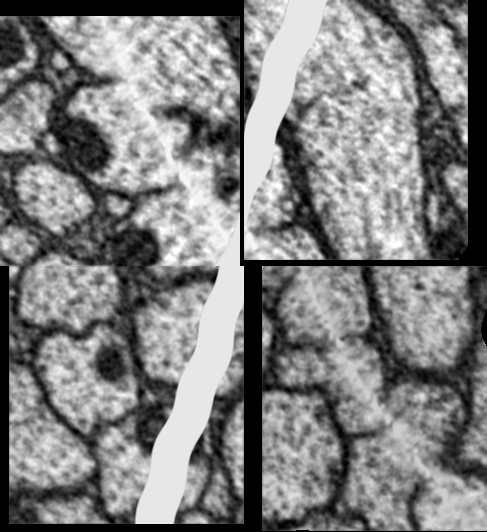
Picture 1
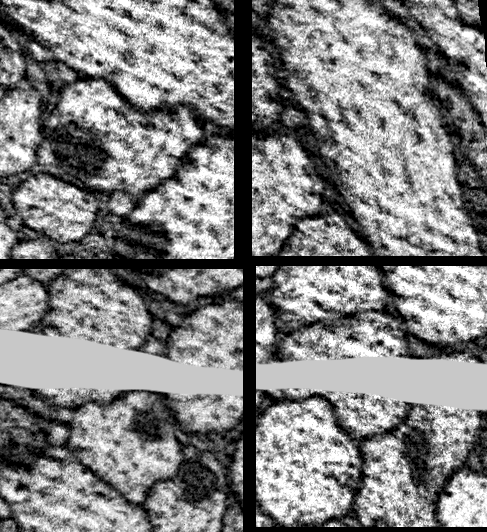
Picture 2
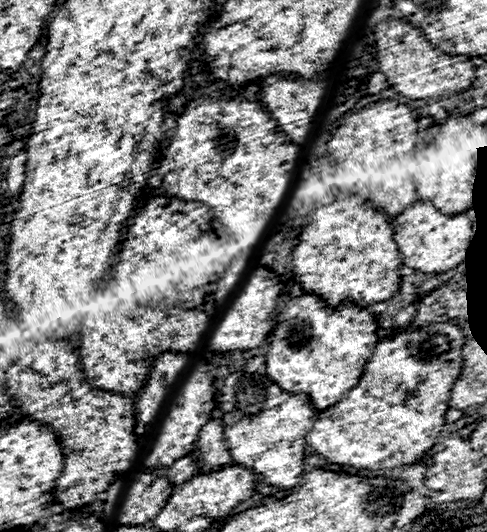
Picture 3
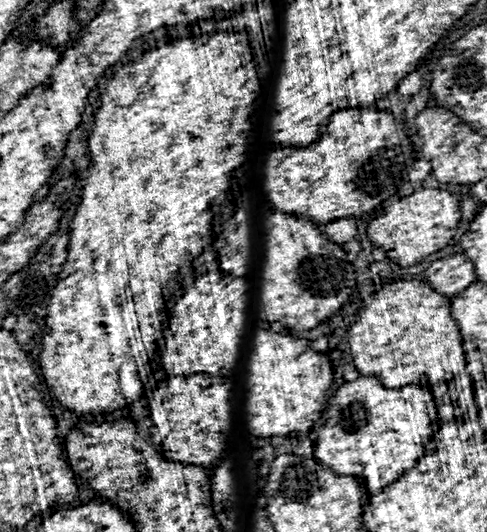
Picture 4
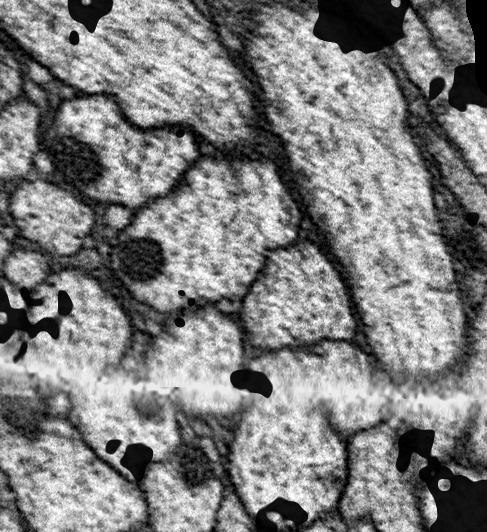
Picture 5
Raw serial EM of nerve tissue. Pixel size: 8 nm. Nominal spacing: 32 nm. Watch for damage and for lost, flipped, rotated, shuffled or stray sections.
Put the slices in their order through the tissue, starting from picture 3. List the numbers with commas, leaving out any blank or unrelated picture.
3, 1, 4, 5, 2

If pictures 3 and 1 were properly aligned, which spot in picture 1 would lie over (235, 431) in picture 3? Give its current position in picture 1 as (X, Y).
(198, 472)

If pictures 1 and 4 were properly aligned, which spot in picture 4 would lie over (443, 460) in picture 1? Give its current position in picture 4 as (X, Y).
(93, 493)

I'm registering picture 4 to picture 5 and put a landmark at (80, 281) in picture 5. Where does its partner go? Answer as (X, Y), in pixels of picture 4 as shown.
(393, 294)

